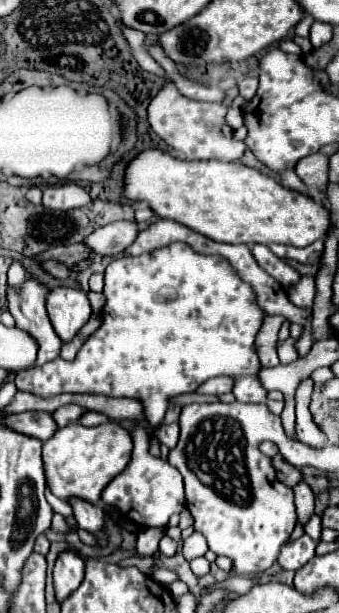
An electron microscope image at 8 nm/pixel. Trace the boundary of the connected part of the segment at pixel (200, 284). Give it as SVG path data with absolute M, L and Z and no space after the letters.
M182 241L170 243L150 253L142 253L138 257L124 255L106 267L102 293L106 297L102 307L102 325L88 337L88 341L84 341L80 353L72 361L56 357L54 361L48 361L40 367L20 371L16 375L16 387L20 391L42 399L50 399L62 393L136 397L144 401L148 423L156 427L168 409L170 397L192 393L206 379L226 375L234 379L232 393L238 401L266 403L272 407L274 401L268 399L268 391L258 379L262 367L253 348L266 313L256 303L254 289L238 277L238 273L224 257L194 253L192 247Z

